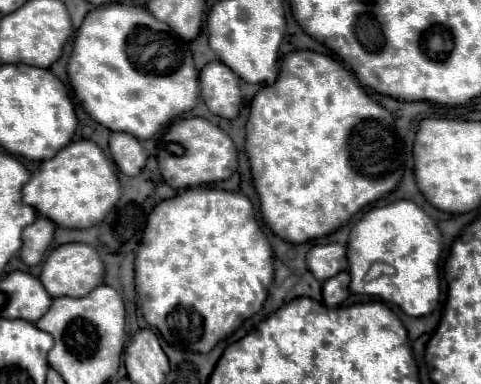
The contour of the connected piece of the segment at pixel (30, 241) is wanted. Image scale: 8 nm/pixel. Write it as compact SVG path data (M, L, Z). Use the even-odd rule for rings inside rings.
M37 217L35 223L23 229L23 247L19 257L25 265L37 265L43 259L45 251L53 241L53 231L55 231L55 223L47 217Z

